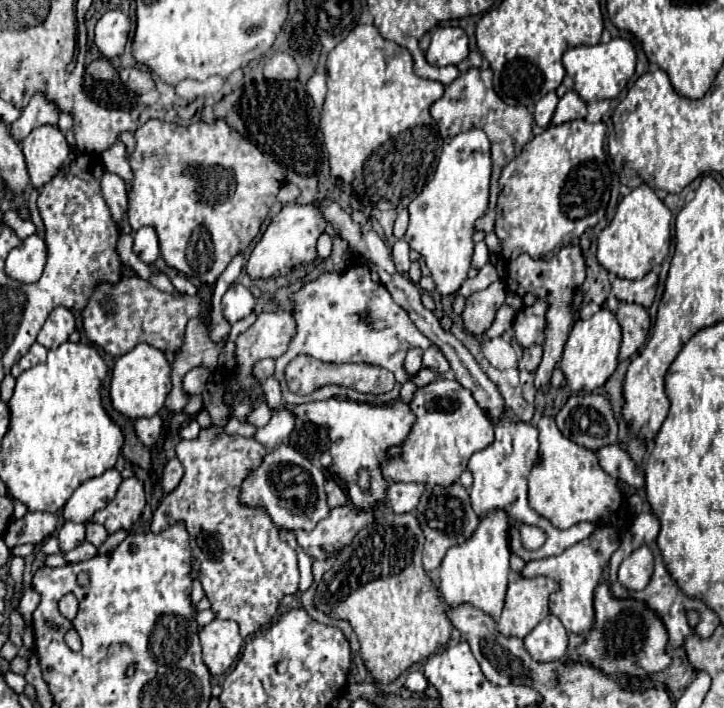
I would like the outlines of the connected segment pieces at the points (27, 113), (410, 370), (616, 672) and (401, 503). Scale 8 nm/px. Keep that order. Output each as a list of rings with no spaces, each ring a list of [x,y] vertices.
[[[35,94],[27,108],[21,112],[19,120],[15,120],[9,130],[11,130],[11,136],[21,142],[33,128],[39,128],[43,124],[57,124],[57,118],[59,118],[59,108],[49,102],[43,94]]]
[[[413,348],[413,350],[407,352],[403,368],[409,374],[409,378],[413,378],[421,370],[421,354],[423,354],[423,350],[417,350],[417,348]]]
[[[599,582],[593,596],[593,608],[595,608],[595,622],[587,632],[583,644],[571,650],[565,664],[585,662],[597,668],[601,674],[611,676],[615,680],[621,676],[647,678],[671,666],[671,656],[667,652],[669,646],[667,630],[659,614],[655,610],[649,610],[645,602],[635,598],[613,598],[609,584]]]
[[[391,482],[387,486],[389,506],[393,506],[395,514],[411,512],[417,508],[423,490],[425,490],[425,486],[417,484],[417,482]]]

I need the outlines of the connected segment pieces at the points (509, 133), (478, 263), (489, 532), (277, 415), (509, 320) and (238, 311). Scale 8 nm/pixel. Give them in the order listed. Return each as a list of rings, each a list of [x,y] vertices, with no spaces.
[[[469,68],[465,74],[459,74],[449,86],[445,86],[445,94],[431,106],[431,116],[439,126],[443,138],[457,136],[465,130],[479,128],[487,134],[493,148],[493,170],[491,170],[491,194],[489,194],[489,210],[485,218],[477,220],[475,230],[491,232],[495,224],[495,206],[497,206],[497,180],[501,168],[517,156],[517,152],[533,138],[533,114],[525,106],[509,106],[505,104],[495,88],[493,88],[493,72],[491,68]]]
[[[485,242],[475,244],[475,250],[473,250],[473,268],[481,268],[481,266],[485,266],[487,260],[489,260],[489,250],[487,250]]]
[[[489,510],[479,518],[477,530],[461,546],[447,550],[441,568],[439,582],[445,602],[455,608],[459,604],[473,604],[485,614],[497,618],[503,610],[505,590],[509,576],[509,514],[505,510]]]
[[[275,410],[273,418],[269,420],[269,424],[265,428],[259,428],[255,434],[255,440],[261,442],[263,446],[267,446],[267,450],[273,450],[273,446],[279,446],[281,442],[285,442],[285,438],[291,434],[295,426],[295,416],[289,410]]]
[[[504,304],[499,308],[495,316],[495,324],[493,324],[493,328],[486,332],[485,334],[489,338],[495,338],[497,336],[501,336],[503,332],[507,332],[509,328],[511,328],[511,324],[513,324],[513,320],[517,314],[517,309]]]
[[[243,284],[229,286],[229,290],[223,296],[223,314],[231,324],[249,316],[253,312],[253,306],[255,306],[255,298],[249,292],[249,288],[245,288]]]

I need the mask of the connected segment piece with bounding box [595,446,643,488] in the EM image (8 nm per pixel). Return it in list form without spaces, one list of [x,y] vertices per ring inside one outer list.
[[[603,446],[601,450],[595,452],[595,456],[599,458],[599,466],[615,480],[623,480],[629,486],[641,488],[643,486],[643,476],[637,472],[633,460],[629,458],[629,454],[619,448],[619,446]]]

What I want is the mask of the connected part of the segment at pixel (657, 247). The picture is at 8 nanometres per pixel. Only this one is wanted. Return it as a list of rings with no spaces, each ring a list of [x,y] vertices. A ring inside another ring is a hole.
[[[641,184],[619,202],[613,220],[607,224],[607,228],[599,232],[597,262],[617,278],[637,280],[665,260],[669,244],[671,244],[671,212],[647,184]]]

